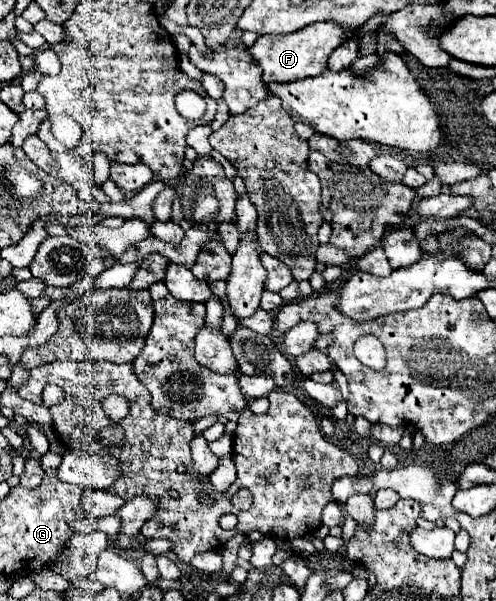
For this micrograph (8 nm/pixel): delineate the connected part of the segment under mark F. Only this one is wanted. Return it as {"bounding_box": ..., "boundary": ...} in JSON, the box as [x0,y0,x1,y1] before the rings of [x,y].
{"bounding_box":[250,24,346,82],"boundary":[[[312,24],[310,28],[292,32],[290,36],[260,36],[250,48],[252,60],[262,68],[262,82],[294,82],[300,78],[318,76],[326,68],[326,60],[334,48],[338,48],[346,36],[342,36],[338,24]]]}

